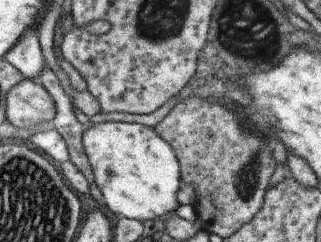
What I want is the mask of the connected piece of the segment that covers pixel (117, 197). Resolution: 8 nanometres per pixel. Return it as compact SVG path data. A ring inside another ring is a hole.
M126 122L92 124L83 130L81 142L94 182L112 214L141 222L166 217L180 206L176 200L182 187L179 163L152 127Z

